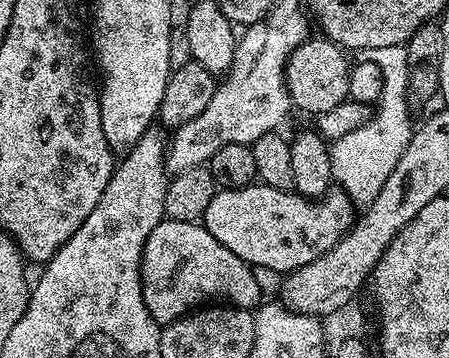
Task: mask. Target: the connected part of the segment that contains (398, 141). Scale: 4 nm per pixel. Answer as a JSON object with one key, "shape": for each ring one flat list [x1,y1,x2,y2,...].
{"shape":[[398,58,398,90,386,90,386,98,378,97,376,109,370,119,356,132,348,132,348,136,340,136,330,146,332,160,332,179,345,190,355,207,365,208,370,201,384,188,384,180,392,176,392,168,396,168,396,160,404,156,404,148,408,148,412,133,412,117,409,114,406,97,402,94,402,58]]}

